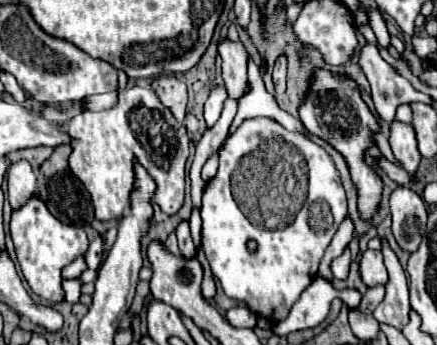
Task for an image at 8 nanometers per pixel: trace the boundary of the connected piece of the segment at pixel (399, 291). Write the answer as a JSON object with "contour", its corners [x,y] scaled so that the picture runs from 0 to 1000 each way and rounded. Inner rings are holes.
{"contour":[[[876,699],[872,728],[881,739],[881,768],[886,768],[886,786],[890,786],[890,820],[881,832],[881,867],[858,896],[854,919],[867,936],[886,936],[886,942],[899,942],[908,954],[922,954],[936,936],[936,901],[941,901],[927,786],[913,768],[913,757],[908,757],[908,745],[895,728],[886,699]]]}

